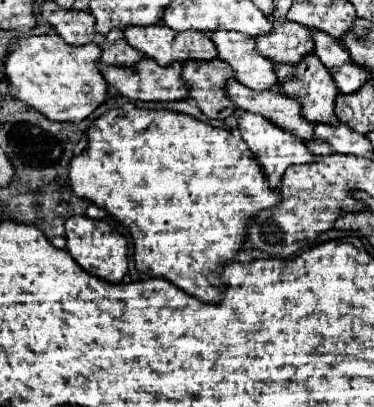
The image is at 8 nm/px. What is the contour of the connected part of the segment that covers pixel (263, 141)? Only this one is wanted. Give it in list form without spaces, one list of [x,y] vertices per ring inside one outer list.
[[[243,112],[239,118],[239,126],[237,126],[241,138],[247,142],[249,150],[253,152],[253,156],[257,158],[257,162],[261,164],[261,170],[265,172],[265,178],[269,182],[269,188],[277,188],[281,184],[281,176],[285,172],[285,168],[289,164],[307,164],[313,162],[315,156],[307,150],[305,142],[297,136],[293,136],[291,132],[281,130],[279,126],[271,124],[267,118],[259,116],[259,114],[251,114],[251,112]]]

